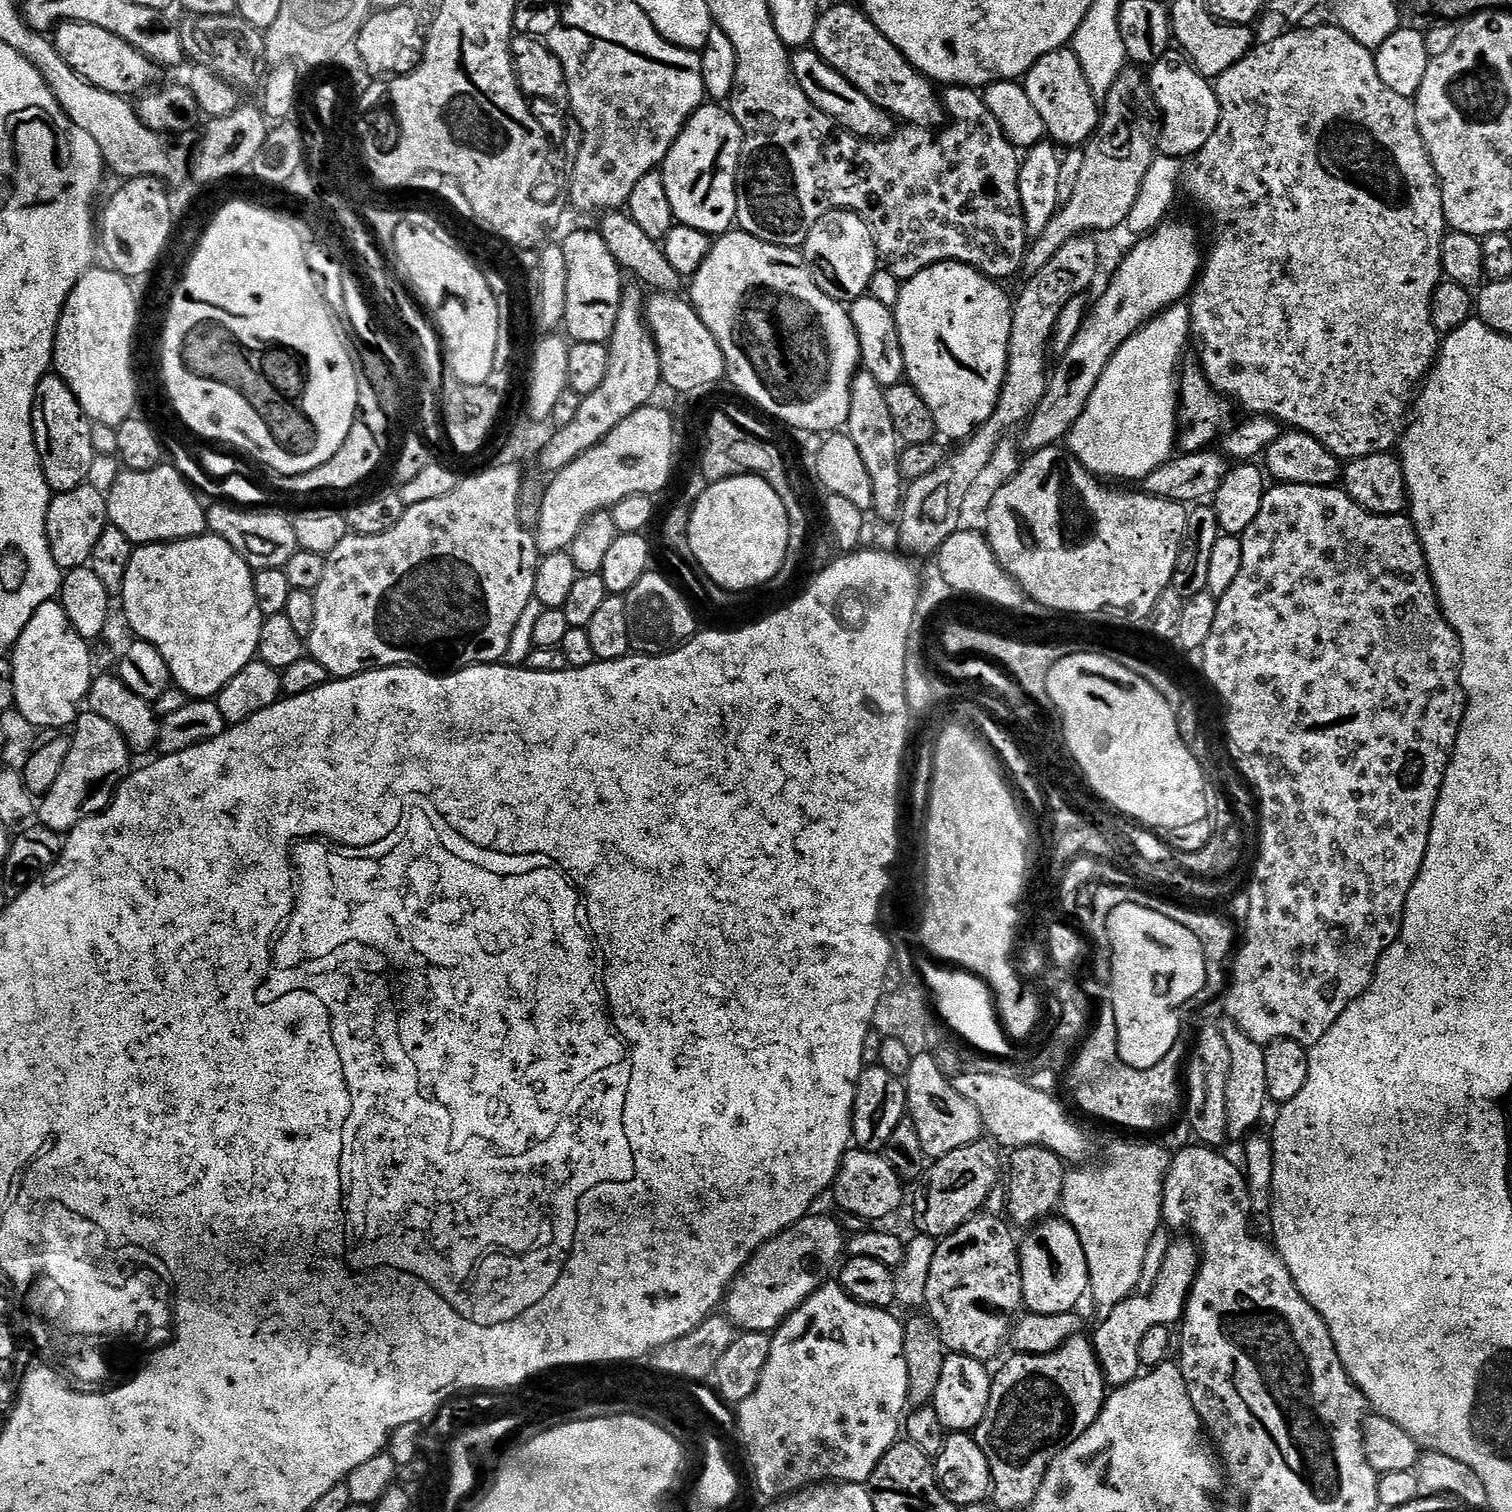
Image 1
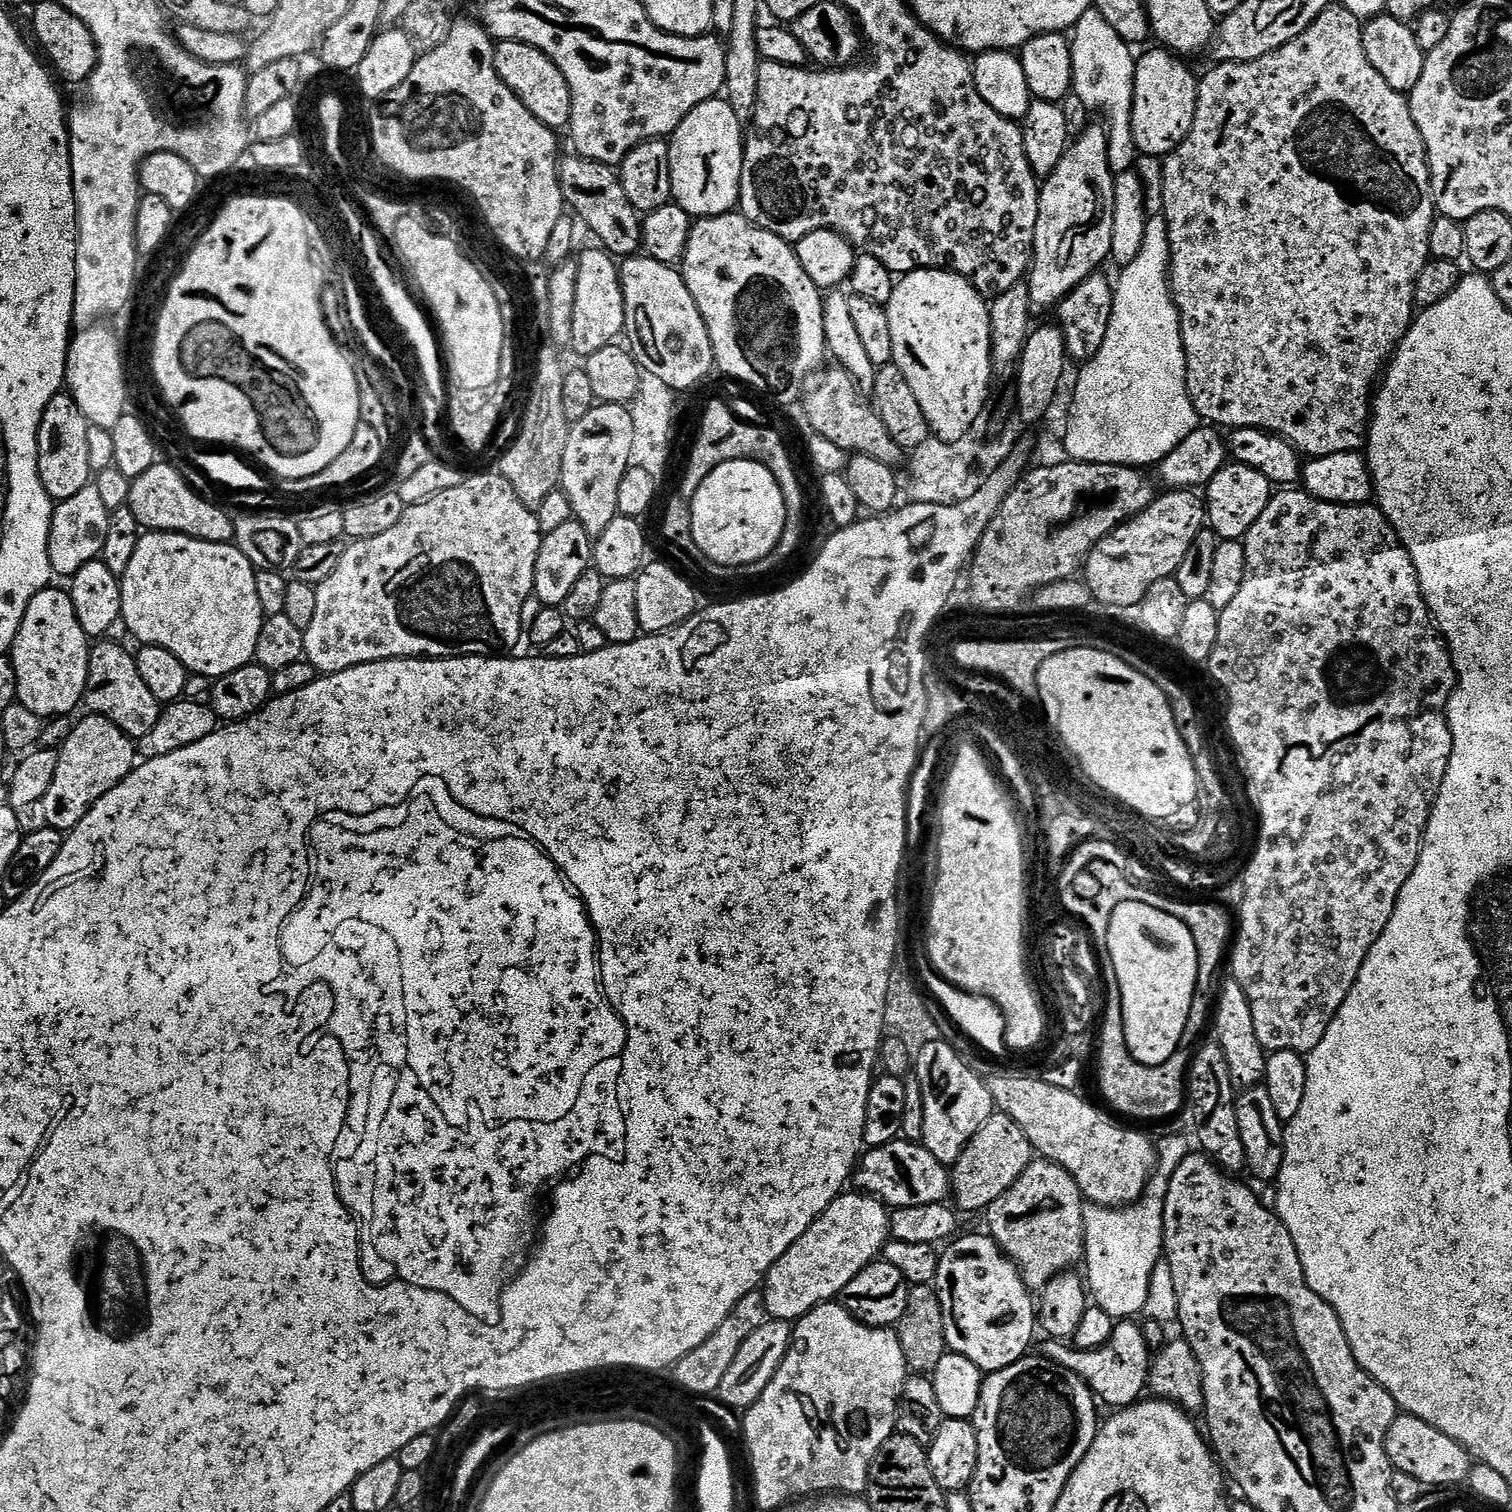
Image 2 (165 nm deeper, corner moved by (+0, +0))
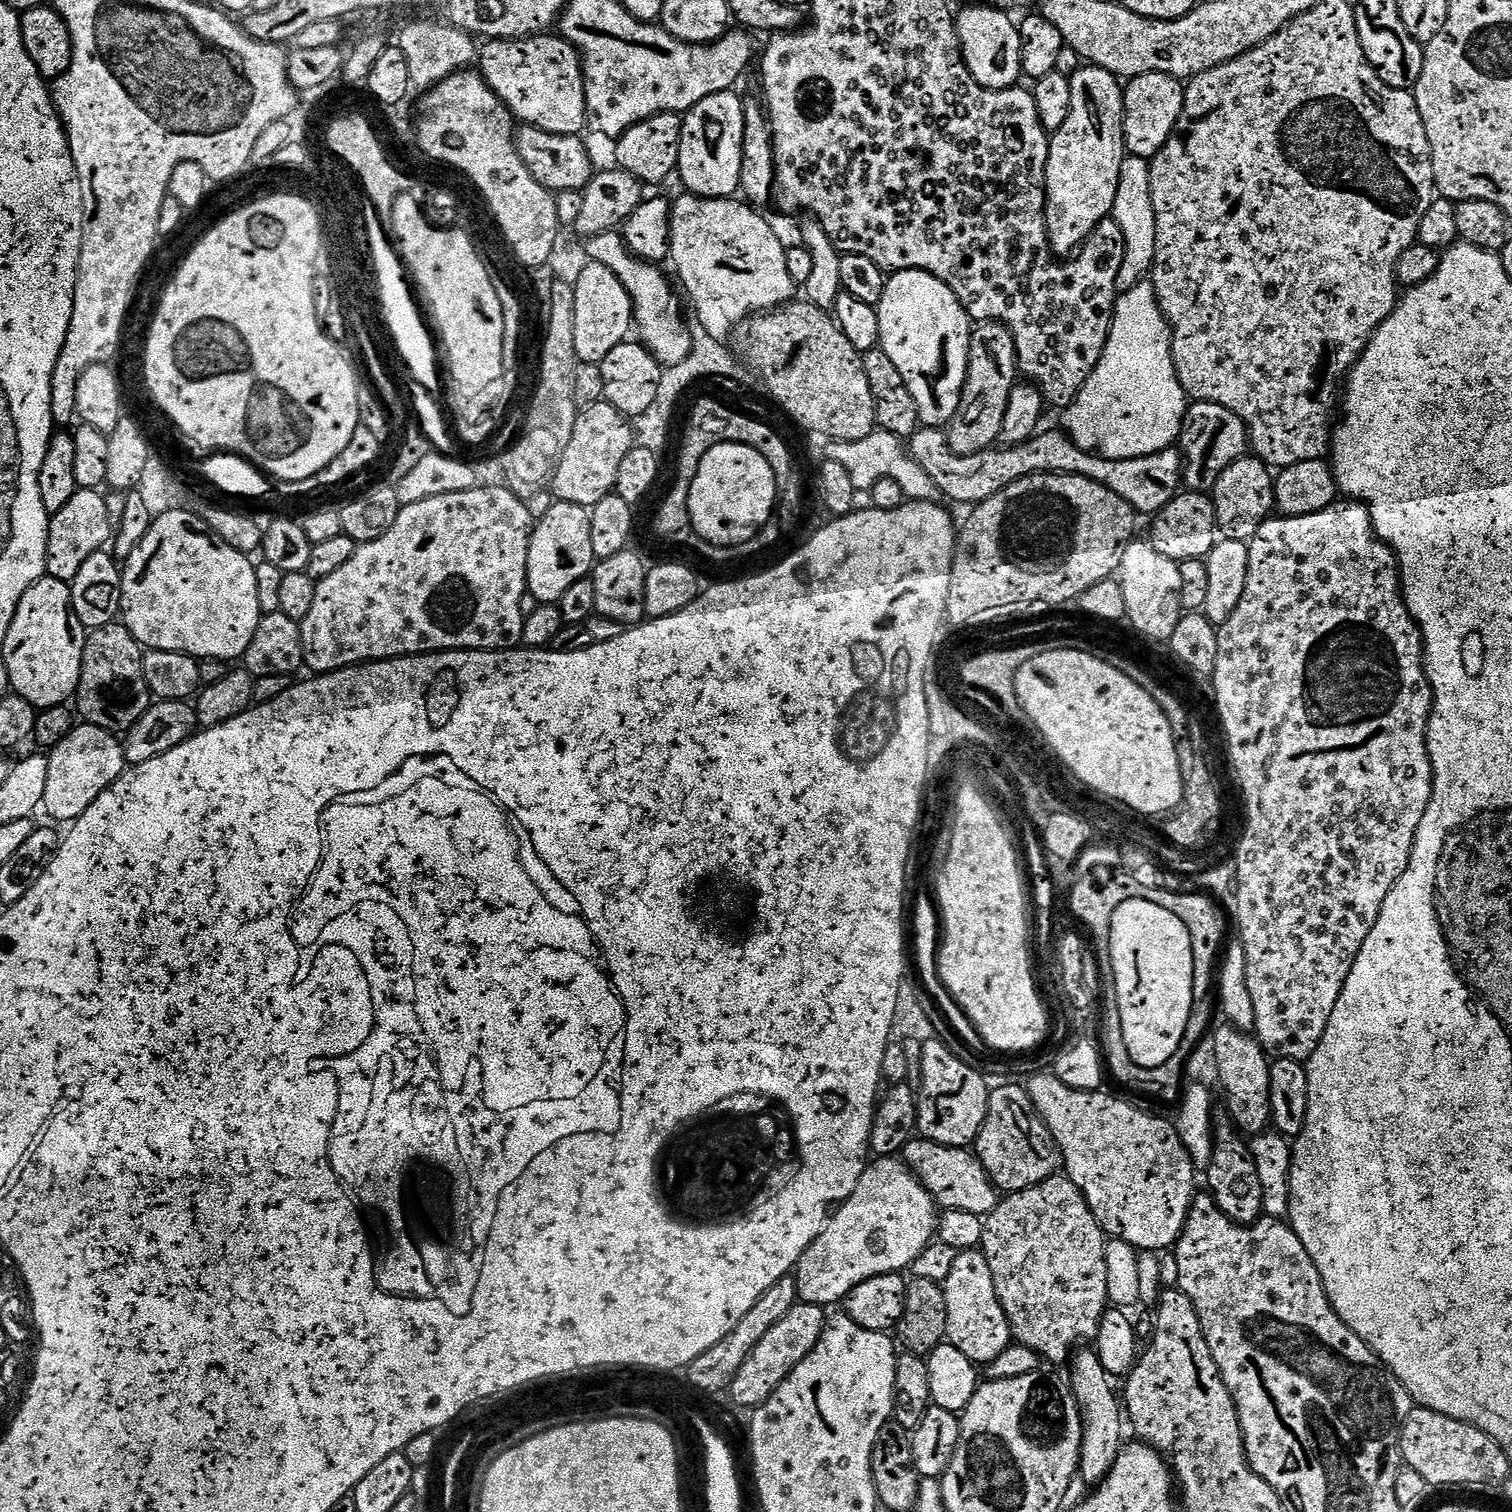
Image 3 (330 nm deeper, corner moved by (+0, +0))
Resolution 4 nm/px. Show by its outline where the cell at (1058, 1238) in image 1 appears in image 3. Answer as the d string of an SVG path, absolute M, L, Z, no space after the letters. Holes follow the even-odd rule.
M1084 1346L1071 1357L1072 1380L1070 1387L1084 1417L1084 1437L1080 1451L1079 1479L1089 1486L1101 1484L1108 1477L1114 1462L1120 1457L1121 1448L1125 1447L1124 1428L1126 1432L1126 1412L1122 1407L1122 1396L1115 1388L1114 1378L1102 1366L1100 1355L1095 1347Z

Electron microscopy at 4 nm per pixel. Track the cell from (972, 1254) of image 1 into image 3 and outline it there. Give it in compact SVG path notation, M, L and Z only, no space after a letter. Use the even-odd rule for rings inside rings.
M957 1251L954 1266L950 1269L950 1278L944 1280L942 1287L946 1298L947 1343L962 1350L962 1354L966 1354L966 1358L970 1358L973 1364L987 1366L991 1360L998 1358L998 1354L1002 1354L1002 1350L1006 1350L1008 1345L1013 1343L1014 1337L1006 1314L1002 1310L1002 1302L994 1290L994 1278L990 1274L990 1266L983 1251Z

